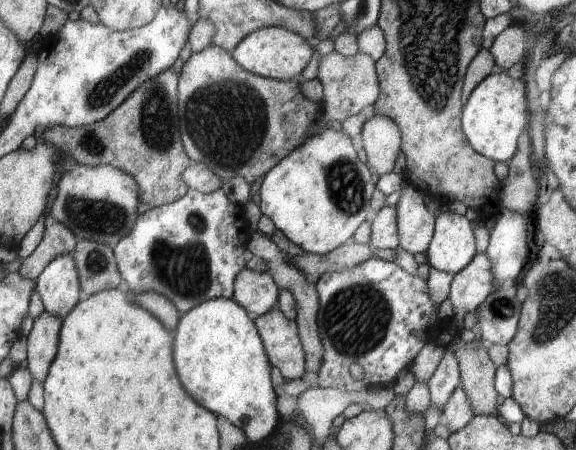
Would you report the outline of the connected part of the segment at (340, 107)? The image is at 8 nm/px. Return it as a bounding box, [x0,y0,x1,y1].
[318,50,379,122]

